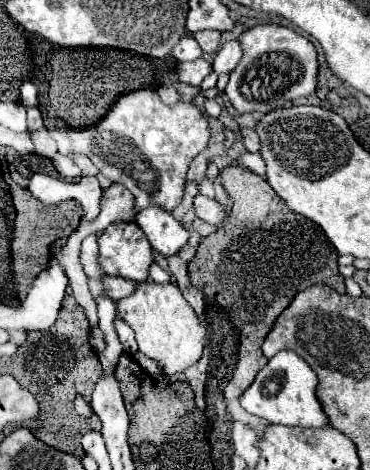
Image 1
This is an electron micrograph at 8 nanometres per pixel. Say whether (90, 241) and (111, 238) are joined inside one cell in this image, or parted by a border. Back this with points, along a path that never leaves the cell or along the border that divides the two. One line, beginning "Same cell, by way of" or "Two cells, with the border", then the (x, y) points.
Two cells, with the border (98, 238), (98, 255), (96, 257), (96, 261), (98, 267), (100, 268), (100, 271), (103, 271), (104, 275)

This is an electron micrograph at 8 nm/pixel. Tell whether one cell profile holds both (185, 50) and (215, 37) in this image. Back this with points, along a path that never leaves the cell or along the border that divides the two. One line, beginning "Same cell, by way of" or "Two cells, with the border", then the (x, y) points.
Two cells, with the border (192, 33), (193, 38), (195, 38), (195, 40), (199, 43), (199, 46), (204, 50), (204, 53)

